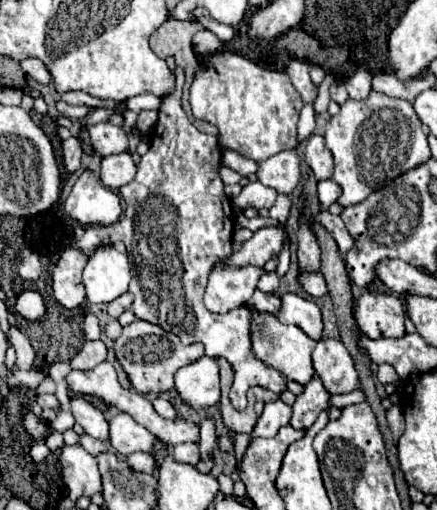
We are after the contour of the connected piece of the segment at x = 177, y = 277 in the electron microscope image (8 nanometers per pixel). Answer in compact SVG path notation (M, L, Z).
M177 68L175 90L163 98L159 122L149 136L149 152L139 160L135 180L119 190L125 202L119 220L109 226L89 226L79 242L65 248L53 268L51 288L61 306L71 310L83 304L85 290L81 284L81 270L87 262L87 252L121 240L127 246L133 268L129 292L135 296L131 306L135 316L177 334L183 344L201 342L205 356L225 358L234 372L229 394L231 404L235 410L245 410L249 388L263 386L281 394L285 390L285 378L253 356L249 336L251 312L247 308L217 316L203 306L203 292L213 270L213 260L221 260L233 252L231 236L235 214L219 176L221 148L217 136L199 132L187 120L187 114L181 108L183 82L183 68Z

